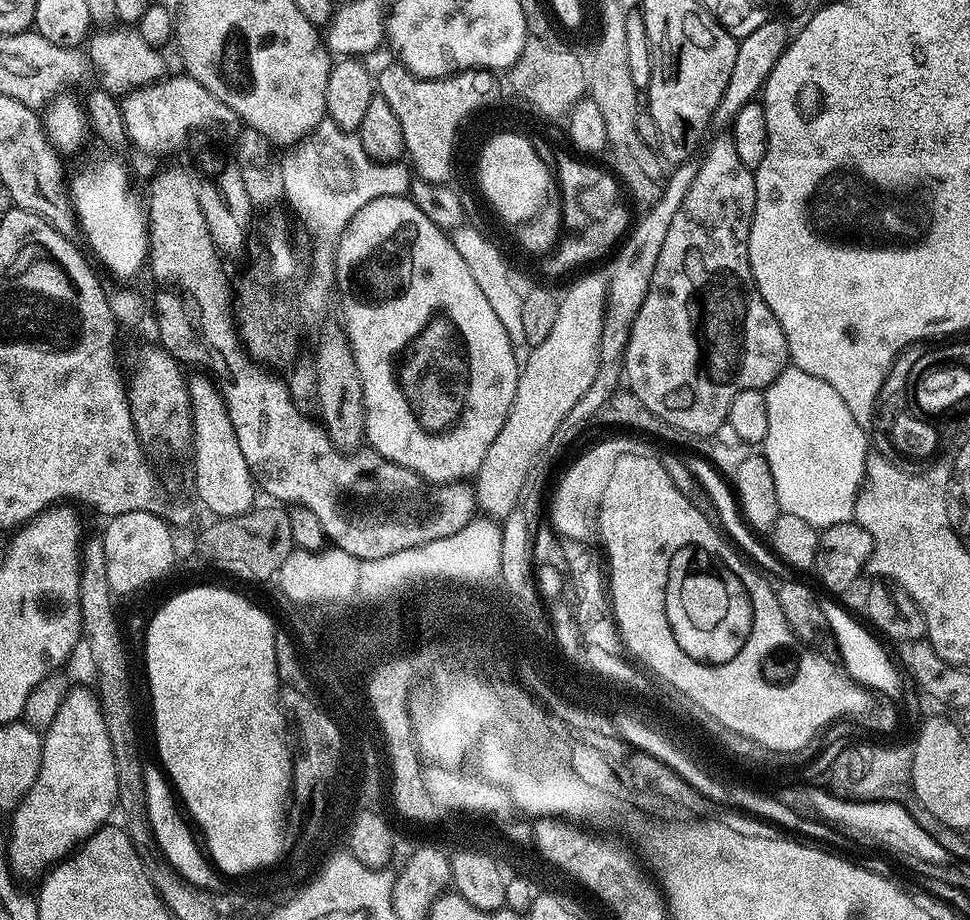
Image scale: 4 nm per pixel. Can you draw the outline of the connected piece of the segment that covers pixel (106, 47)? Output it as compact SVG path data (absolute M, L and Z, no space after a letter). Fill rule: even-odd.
M104 26L93 31L86 41L86 51L91 67L100 75L99 87L105 92L123 94L131 88L163 80L166 75L161 49L146 42L136 26Z

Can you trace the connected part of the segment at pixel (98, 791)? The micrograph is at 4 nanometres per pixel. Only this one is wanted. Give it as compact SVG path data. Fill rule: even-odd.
M73 687L64 699L58 718L46 729L42 736L44 750L42 766L31 791L23 803L11 813L12 842L10 852L20 864L25 864L30 871L36 872L65 859L77 846L89 840L97 830L105 827L117 807L118 770L111 750L111 742L107 738L107 730L100 713L99 701L93 693L84 688Z

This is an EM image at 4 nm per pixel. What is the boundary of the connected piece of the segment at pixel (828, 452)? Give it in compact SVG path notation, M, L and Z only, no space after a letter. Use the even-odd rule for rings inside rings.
M789 366L764 392L767 431L762 454L774 474L780 511L794 514L823 530L852 520L856 496L865 480L870 436L858 422L838 390L806 370Z

